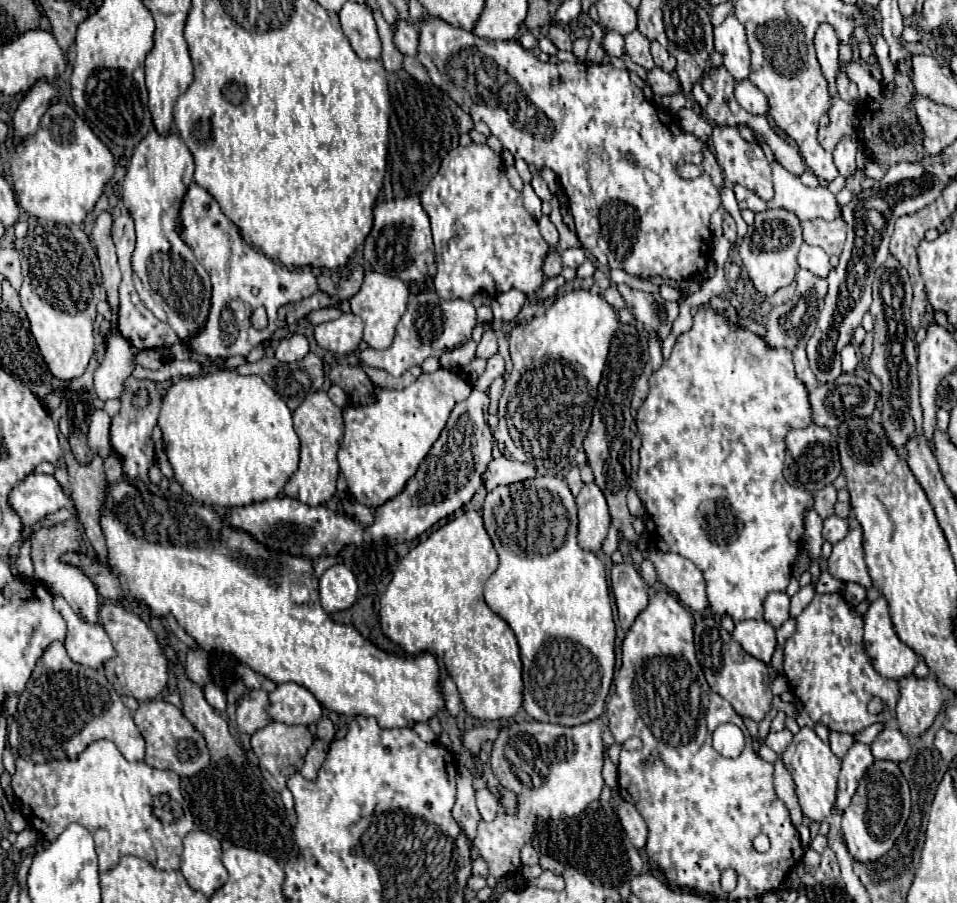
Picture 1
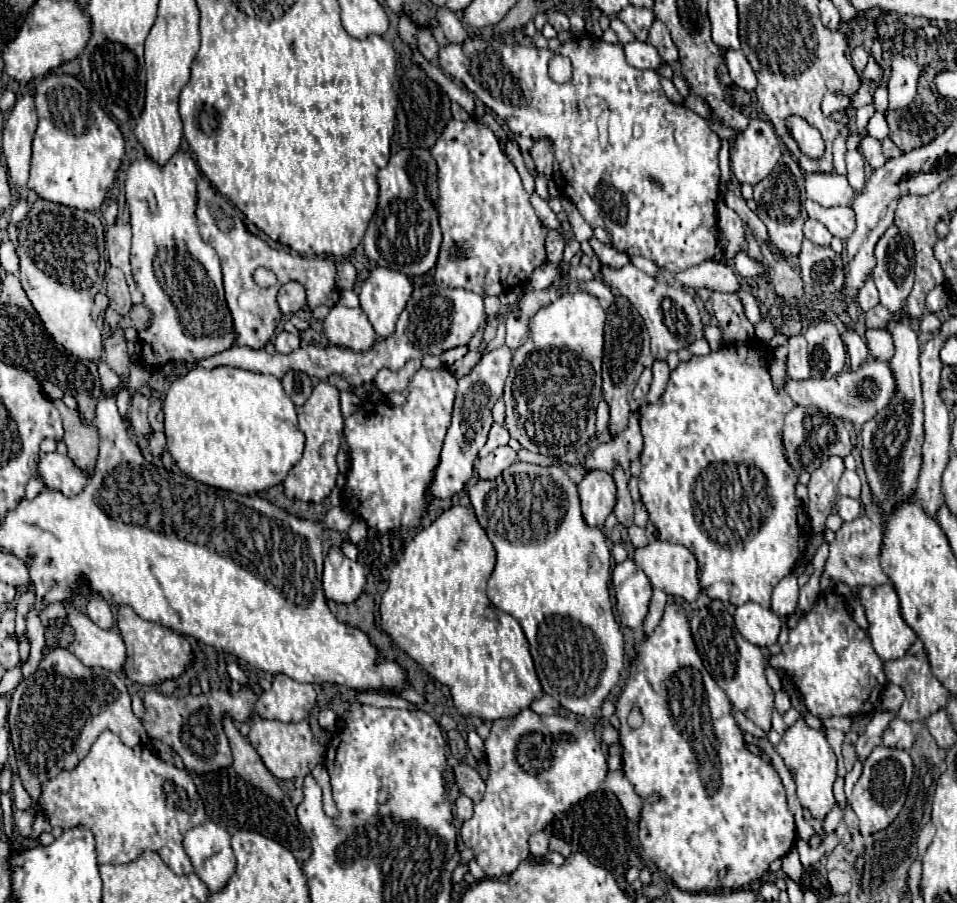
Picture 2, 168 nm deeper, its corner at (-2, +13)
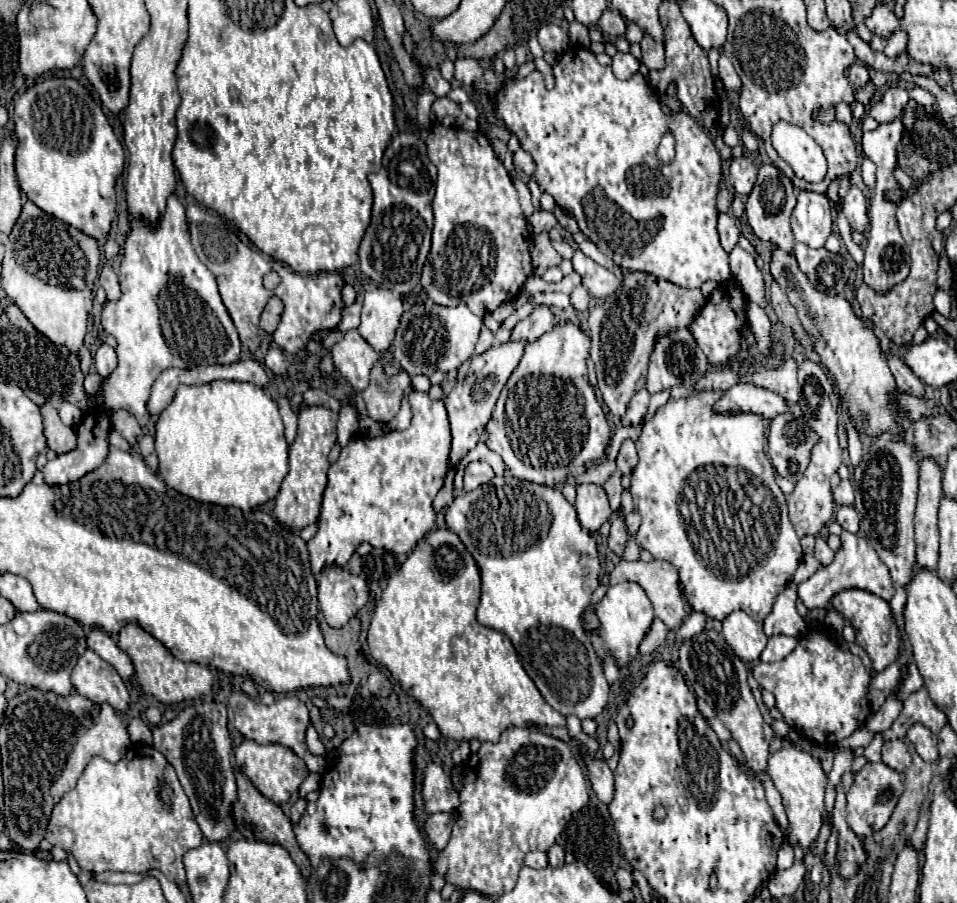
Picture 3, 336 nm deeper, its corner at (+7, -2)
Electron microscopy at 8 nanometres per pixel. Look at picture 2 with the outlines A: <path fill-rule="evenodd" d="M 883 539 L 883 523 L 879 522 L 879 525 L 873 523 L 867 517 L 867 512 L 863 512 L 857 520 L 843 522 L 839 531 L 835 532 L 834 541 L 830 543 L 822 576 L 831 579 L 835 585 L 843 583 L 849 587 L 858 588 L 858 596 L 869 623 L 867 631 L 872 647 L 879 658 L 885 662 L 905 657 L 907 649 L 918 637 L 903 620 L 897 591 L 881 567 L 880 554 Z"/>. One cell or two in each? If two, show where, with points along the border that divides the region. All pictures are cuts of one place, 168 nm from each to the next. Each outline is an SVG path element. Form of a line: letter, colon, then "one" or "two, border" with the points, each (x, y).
A: two, border (889, 582), (864, 585), (858, 588)

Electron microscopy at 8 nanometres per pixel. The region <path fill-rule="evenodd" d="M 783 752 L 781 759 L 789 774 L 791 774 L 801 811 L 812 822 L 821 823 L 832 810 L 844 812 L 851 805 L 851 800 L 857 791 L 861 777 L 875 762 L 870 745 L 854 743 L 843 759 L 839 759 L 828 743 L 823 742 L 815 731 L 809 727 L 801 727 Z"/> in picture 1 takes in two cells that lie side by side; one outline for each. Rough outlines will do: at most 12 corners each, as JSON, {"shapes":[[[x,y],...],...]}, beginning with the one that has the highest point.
{"shapes":[[[801,727],[781,756],[803,815],[834,810],[842,759]],[[854,743],[842,759],[834,809],[851,805],[875,762],[870,745]]]}

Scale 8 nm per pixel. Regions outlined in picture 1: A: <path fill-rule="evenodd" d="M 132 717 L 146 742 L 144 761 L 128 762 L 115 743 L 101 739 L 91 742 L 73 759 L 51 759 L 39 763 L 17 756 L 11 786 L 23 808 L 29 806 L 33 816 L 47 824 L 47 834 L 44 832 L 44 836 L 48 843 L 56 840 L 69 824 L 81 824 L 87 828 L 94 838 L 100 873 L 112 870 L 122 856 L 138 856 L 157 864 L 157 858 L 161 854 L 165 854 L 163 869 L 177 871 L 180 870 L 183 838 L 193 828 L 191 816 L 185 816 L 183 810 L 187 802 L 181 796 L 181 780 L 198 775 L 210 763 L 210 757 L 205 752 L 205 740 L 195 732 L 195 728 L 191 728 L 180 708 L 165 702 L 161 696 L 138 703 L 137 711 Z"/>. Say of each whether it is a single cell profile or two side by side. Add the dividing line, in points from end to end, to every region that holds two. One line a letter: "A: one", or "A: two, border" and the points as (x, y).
A: two, border (144, 760), (147, 764), (157, 768), (172, 769), (181, 779)

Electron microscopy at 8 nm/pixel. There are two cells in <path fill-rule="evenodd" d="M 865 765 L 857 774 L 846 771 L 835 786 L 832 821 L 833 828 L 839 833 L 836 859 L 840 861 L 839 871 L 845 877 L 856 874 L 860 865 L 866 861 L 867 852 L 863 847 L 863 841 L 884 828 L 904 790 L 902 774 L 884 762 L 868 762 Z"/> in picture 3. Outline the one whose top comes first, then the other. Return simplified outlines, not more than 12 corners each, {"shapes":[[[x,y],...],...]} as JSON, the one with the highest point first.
{"shapes":[[[868,762],[846,793],[846,823],[864,840],[888,823],[902,774]],[[846,771],[835,786],[833,828],[839,833],[836,859],[845,877],[867,858],[864,839],[845,820],[846,793],[853,784]]]}

